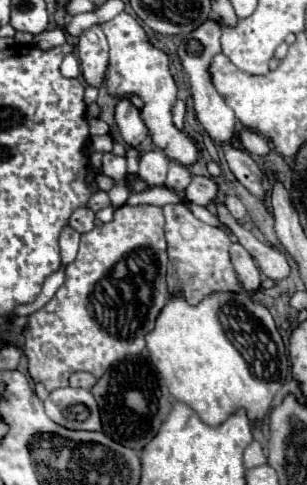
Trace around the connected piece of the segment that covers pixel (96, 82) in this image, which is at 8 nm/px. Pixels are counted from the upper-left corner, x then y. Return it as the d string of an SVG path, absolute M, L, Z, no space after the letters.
M93 26L93 30L99 34L99 42L91 44L85 34L81 34L77 50L79 50L79 62L81 62L81 74L89 86L101 88L105 80L105 70L107 70L107 60L109 60L109 46L107 38L103 36L101 28Z

